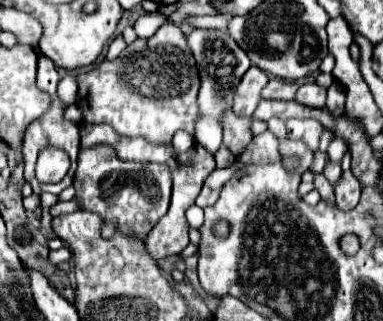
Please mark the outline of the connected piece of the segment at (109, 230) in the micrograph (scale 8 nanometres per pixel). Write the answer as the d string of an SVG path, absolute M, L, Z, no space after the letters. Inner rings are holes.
M89 147L89 151L81 149L79 151L79 165L75 173L75 201L83 211L91 211L101 215L103 219L103 229L101 233L105 237L111 237L115 231L123 231L131 239L145 239L149 231L157 225L157 221L167 213L169 209L169 199L171 199L171 175L169 169L157 163L137 163L137 161L121 161L113 147Z

